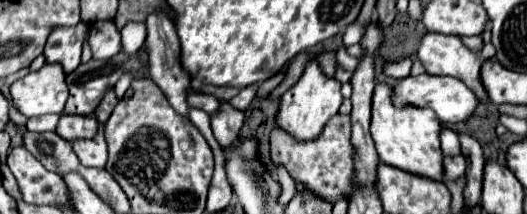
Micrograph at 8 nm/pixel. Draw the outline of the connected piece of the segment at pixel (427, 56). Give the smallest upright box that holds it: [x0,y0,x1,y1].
[417,33,485,99]

